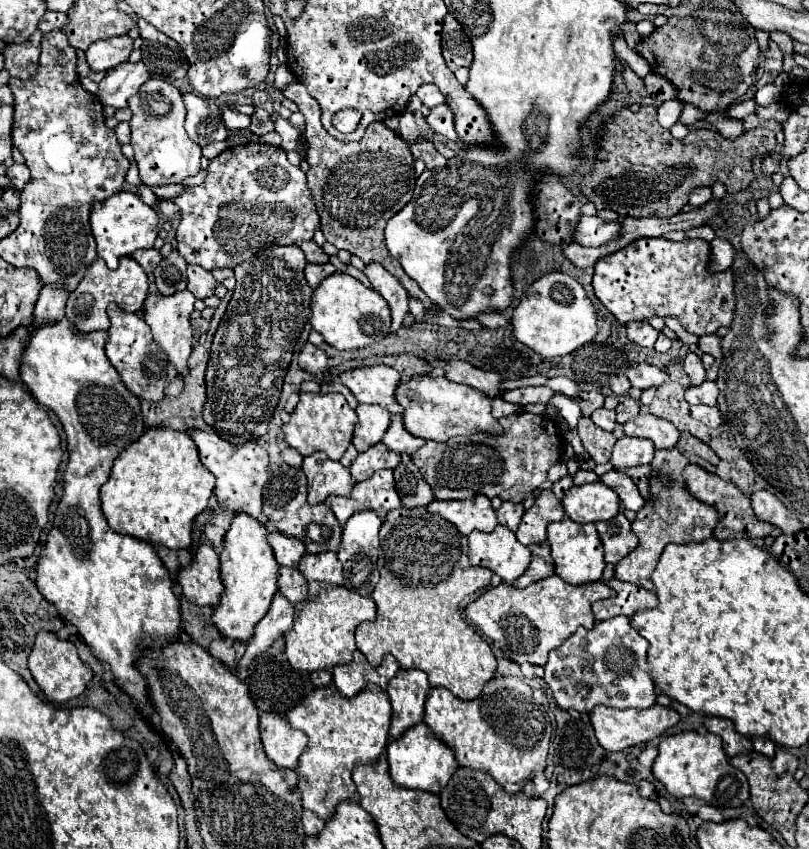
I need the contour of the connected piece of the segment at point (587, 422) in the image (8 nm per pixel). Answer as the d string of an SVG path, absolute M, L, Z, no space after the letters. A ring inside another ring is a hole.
M580 418L578 420L578 434L580 434L584 448L588 450L588 454L592 456L592 460L596 464L604 464L610 460L610 454L612 454L614 442L616 442L612 432L598 428L590 418Z

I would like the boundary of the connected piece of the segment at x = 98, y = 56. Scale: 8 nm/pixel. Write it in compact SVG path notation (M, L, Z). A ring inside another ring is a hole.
M116 36L102 42L94 42L86 50L86 62L92 72L106 72L128 60L130 52L132 52L132 38Z

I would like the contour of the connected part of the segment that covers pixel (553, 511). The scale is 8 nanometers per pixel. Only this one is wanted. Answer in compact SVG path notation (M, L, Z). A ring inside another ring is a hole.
M542 490L536 498L536 502L532 504L530 510L524 512L522 516L522 522L520 522L520 528L516 532L516 538L524 544L524 546L530 546L530 544L538 544L538 542L544 542L546 538L546 526L550 522L556 522L556 520L562 520L566 514L562 510L562 504L560 500L552 494L552 490Z

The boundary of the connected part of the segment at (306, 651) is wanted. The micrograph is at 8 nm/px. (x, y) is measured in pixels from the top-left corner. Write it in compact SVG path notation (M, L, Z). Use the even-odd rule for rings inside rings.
M310 582L306 598L296 604L294 626L284 634L290 666L294 670L314 672L332 670L338 664L346 664L348 660L352 660L352 654L356 650L354 630L364 620L376 620L376 604L370 596L354 594L344 586Z

